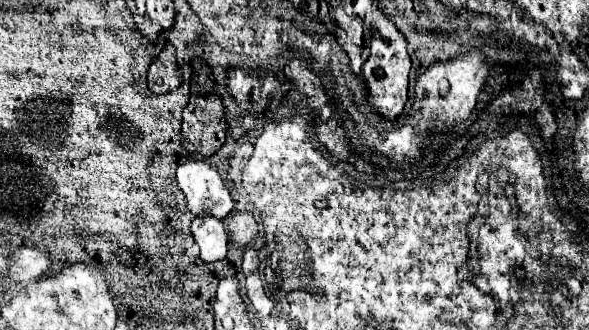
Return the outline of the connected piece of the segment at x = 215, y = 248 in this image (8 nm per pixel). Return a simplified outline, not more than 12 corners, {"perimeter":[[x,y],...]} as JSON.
{"perimeter":[[194,218],[190,230],[204,262],[226,258],[224,220]]}

